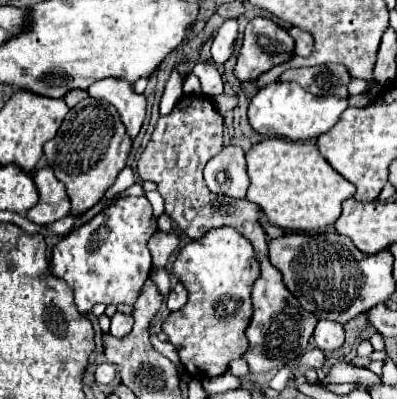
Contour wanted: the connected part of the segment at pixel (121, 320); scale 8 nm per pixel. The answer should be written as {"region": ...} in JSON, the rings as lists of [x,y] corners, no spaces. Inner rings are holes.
{"region":[[[116,312],[112,316],[112,326],[110,326],[110,334],[116,336],[116,338],[124,338],[126,334],[130,334],[132,330],[132,324],[134,324],[134,318],[130,314],[122,314],[122,312]]]}

